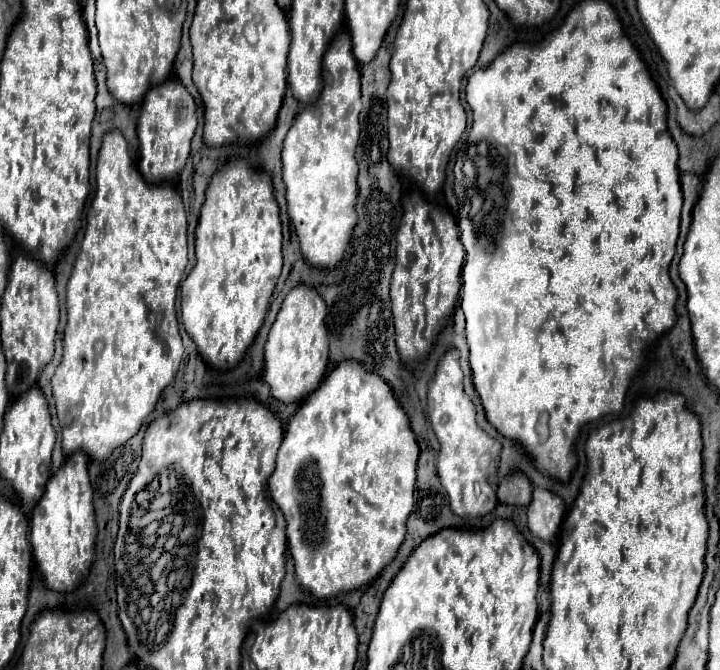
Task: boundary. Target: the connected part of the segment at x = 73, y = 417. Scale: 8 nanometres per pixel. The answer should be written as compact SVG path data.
M110 131L104 137L102 149L98 153L98 165L96 165L96 193L94 199L90 203L90 209L86 213L86 233L84 233L84 241L80 245L80 253L76 257L74 263L74 271L72 277L68 281L68 295L66 295L66 309L68 309L68 323L64 329L64 357L62 363L58 365L54 377L52 377L52 393L56 399L56 411L58 411L58 421L62 427L62 451L64 455L72 455L74 451L82 451L92 459L108 459L110 451L114 451L114 447L120 447L122 443L126 443L128 439L132 439L144 419L148 417L148 413L154 409L156 401L160 399L164 387L174 379L182 355L184 355L184 345L180 339L180 331L178 331L178 319L176 319L176 293L178 293L178 285L184 277L184 269L188 263L186 257L186 211L182 205L182 197L180 193L168 185L168 183L160 183L160 185L152 185L146 183L140 177L140 171L136 171L136 165L130 159L128 147L126 147L126 139L122 137L120 131Z

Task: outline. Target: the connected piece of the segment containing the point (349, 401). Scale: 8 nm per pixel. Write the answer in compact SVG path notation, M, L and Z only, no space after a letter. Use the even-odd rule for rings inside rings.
M358 361L338 363L320 383L318 391L302 403L286 427L268 489L286 517L288 549L294 557L296 581L304 591L316 597L350 593L372 583L396 557L406 535L406 519L414 507L418 455L420 447L410 429L410 421L388 383L380 375L368 373ZM316 477L322 511L312 507L316 505Z

